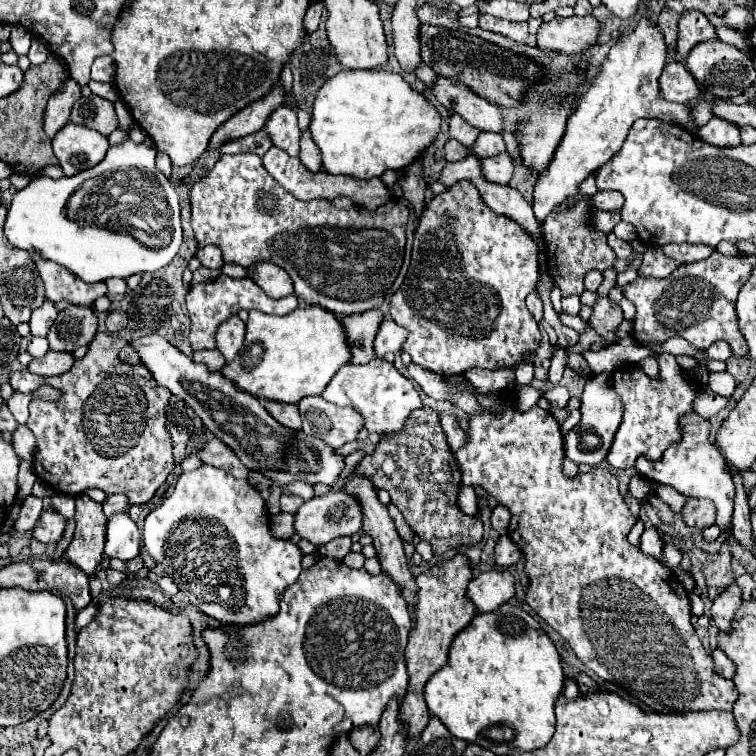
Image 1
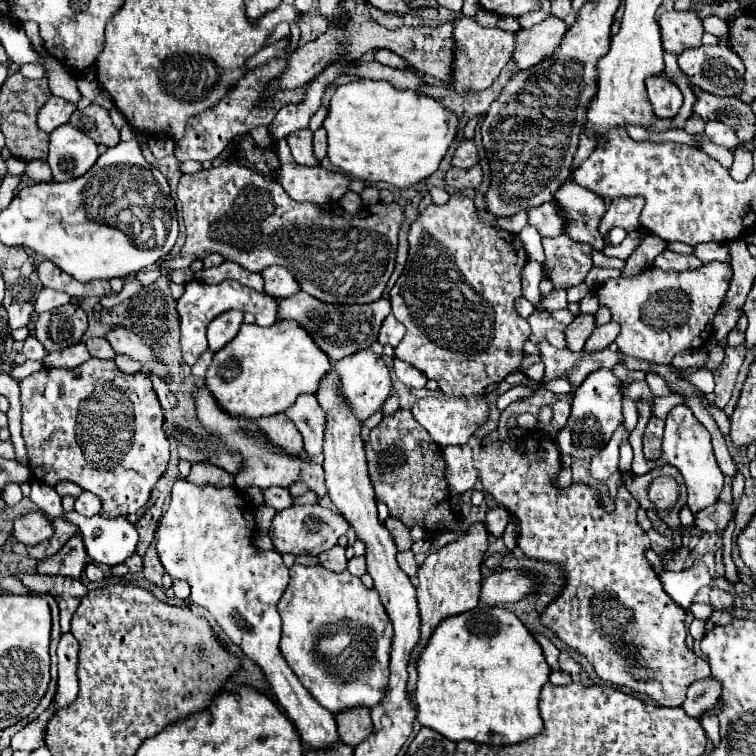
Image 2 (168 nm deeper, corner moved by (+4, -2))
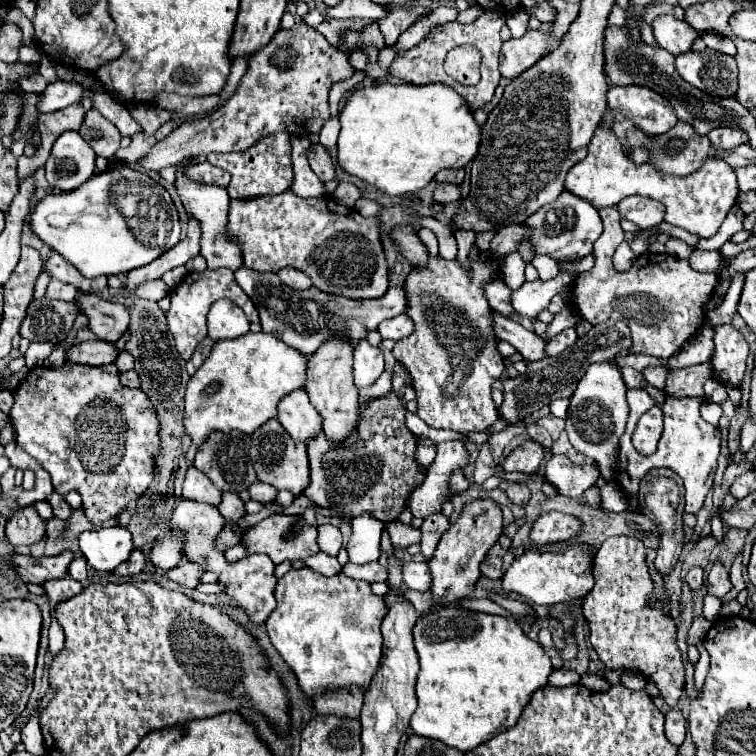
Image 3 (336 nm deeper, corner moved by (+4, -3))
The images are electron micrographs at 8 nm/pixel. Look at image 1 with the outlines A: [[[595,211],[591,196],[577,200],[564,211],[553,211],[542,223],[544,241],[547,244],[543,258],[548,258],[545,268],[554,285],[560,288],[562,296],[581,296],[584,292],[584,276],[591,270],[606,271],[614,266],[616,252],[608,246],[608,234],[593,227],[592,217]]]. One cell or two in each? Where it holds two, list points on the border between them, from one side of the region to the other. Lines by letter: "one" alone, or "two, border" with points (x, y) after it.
A: one

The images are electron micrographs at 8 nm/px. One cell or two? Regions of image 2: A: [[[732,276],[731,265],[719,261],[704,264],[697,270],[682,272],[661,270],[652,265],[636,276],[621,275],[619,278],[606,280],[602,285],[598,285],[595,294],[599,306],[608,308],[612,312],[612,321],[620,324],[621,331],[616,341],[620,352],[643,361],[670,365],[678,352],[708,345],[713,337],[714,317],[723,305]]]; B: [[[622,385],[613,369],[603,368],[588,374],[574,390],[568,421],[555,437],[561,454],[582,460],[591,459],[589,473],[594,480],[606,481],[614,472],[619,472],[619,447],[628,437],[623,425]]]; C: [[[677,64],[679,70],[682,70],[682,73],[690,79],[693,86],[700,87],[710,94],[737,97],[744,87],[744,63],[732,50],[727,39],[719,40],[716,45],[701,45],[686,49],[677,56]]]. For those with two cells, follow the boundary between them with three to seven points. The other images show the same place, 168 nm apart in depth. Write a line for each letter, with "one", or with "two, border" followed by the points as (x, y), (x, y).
A: one
B: two, border (622, 425), (613, 432), (608, 441), (590, 458)
C: one

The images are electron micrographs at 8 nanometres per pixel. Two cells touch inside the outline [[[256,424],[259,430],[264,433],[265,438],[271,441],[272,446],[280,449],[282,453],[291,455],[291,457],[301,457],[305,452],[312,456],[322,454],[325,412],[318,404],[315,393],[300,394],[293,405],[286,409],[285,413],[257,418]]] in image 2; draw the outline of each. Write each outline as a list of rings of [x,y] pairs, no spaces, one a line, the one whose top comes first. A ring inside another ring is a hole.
[[[315,393],[300,394],[285,413],[302,436],[304,453],[312,456],[322,454],[325,412],[318,404]]]
[[[286,413],[257,418],[256,424],[272,446],[291,457],[304,455],[303,439]]]

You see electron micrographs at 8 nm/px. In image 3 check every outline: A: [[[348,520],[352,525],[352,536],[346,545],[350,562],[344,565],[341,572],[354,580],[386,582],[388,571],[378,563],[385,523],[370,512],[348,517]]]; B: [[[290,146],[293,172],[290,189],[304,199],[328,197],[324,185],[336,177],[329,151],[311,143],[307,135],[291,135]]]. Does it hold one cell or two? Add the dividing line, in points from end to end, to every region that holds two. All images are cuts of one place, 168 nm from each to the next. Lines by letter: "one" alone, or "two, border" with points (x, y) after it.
A: two, border (350, 562), (358, 564), (372, 561), (377, 562)
B: two, border (311, 143), (304, 150), (304, 154), (311, 170), (324, 183)

